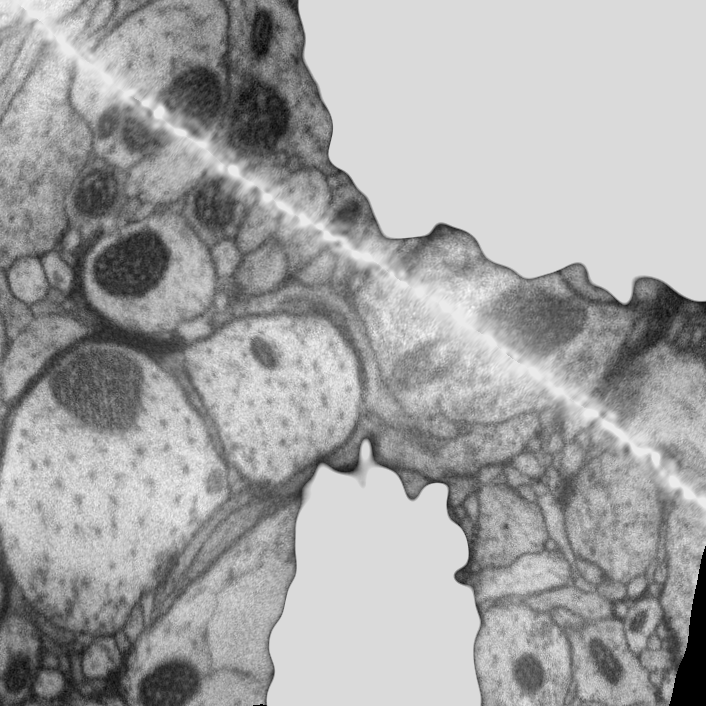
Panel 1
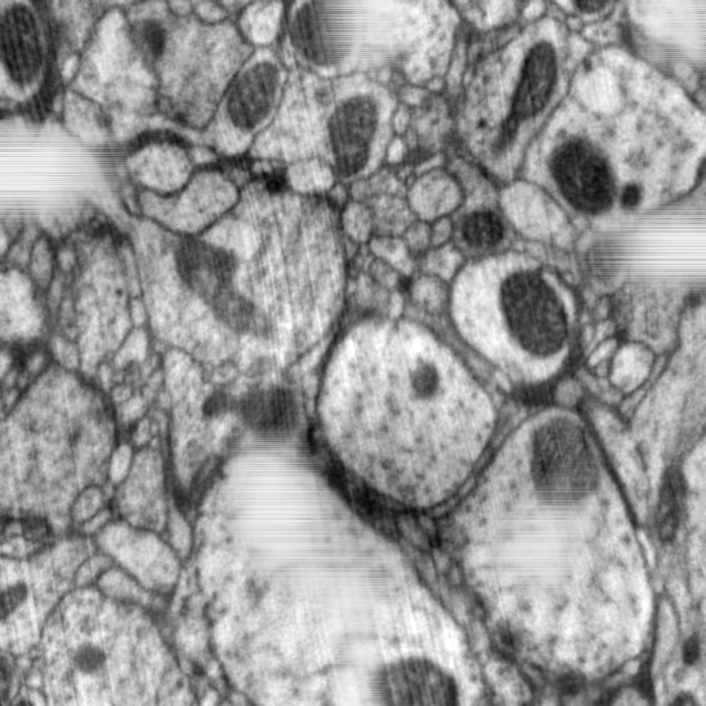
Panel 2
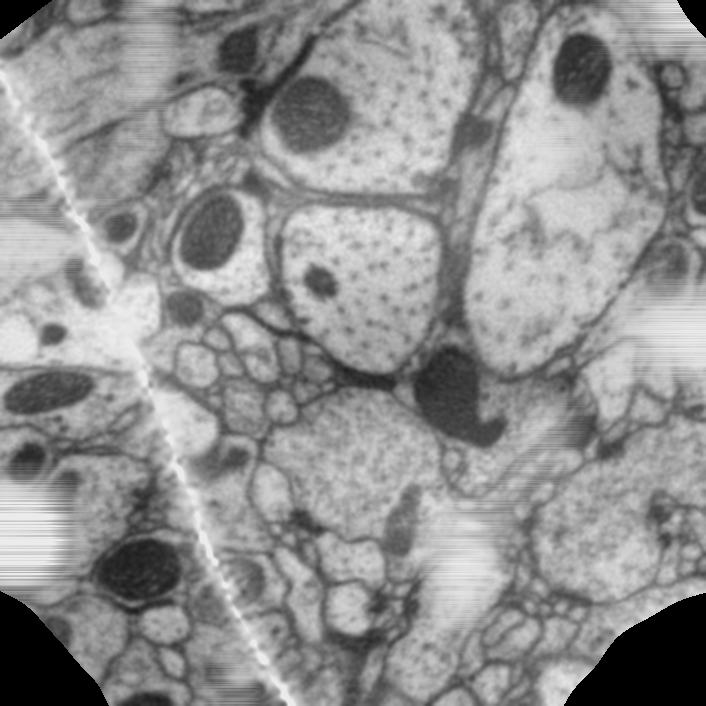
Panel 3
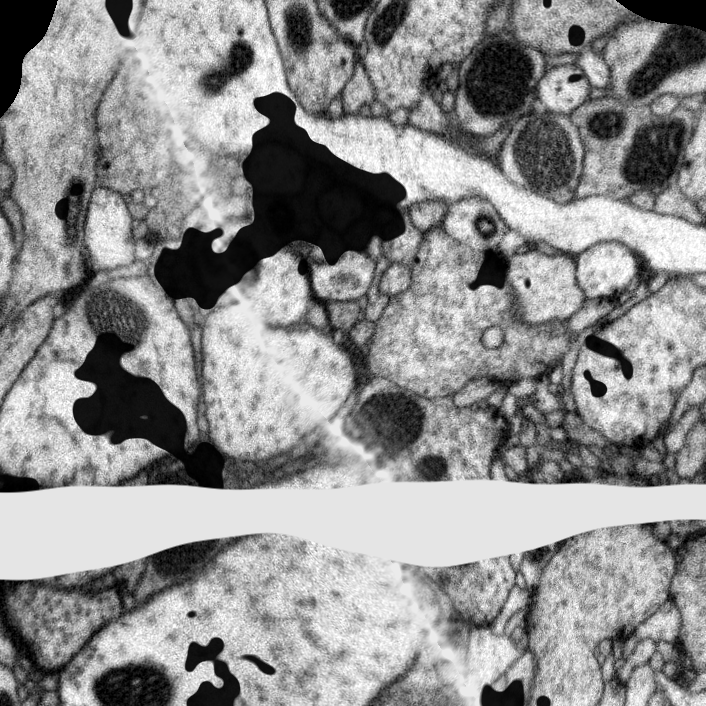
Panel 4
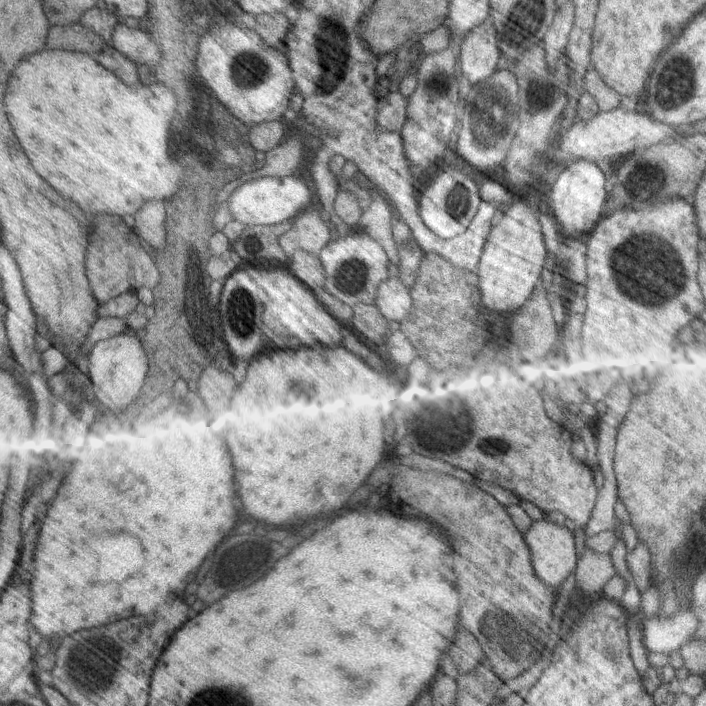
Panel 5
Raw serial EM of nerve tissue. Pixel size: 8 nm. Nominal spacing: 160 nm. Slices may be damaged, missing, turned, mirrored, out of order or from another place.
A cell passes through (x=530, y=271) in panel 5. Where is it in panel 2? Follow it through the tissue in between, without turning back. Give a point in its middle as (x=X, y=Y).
(x=199, y=205)

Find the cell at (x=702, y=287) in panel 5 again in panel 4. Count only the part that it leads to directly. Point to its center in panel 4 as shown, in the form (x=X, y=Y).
(x=701, y=379)

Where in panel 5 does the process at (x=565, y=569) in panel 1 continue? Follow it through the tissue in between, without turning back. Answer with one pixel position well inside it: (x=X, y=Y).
(x=550, y=546)

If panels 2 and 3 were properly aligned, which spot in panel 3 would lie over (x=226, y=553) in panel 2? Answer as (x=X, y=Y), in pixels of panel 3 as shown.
(x=569, y=314)

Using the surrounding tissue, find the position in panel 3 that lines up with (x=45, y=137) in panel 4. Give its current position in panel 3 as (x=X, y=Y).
(x=89, y=82)

